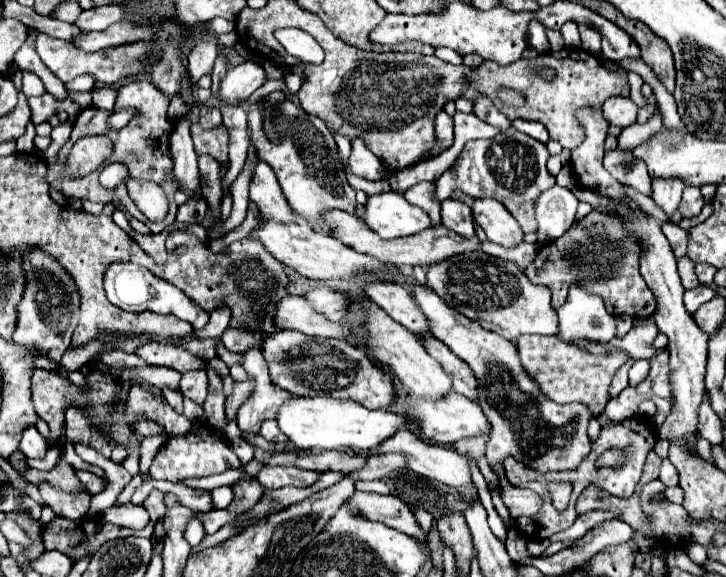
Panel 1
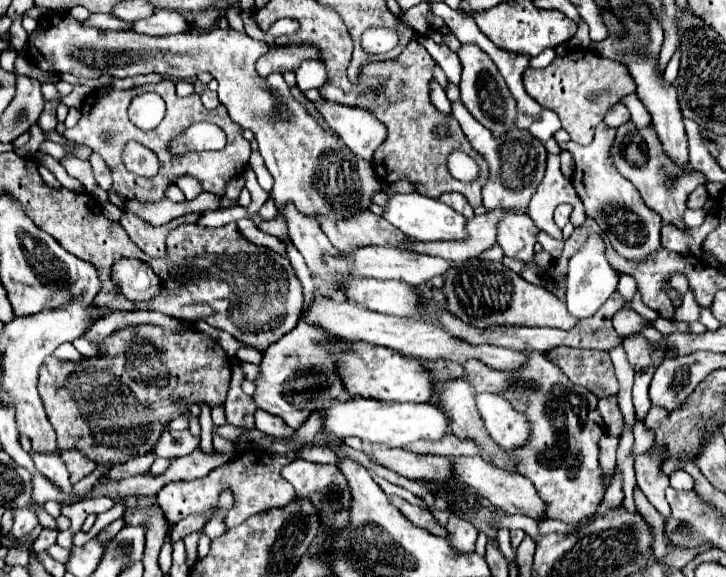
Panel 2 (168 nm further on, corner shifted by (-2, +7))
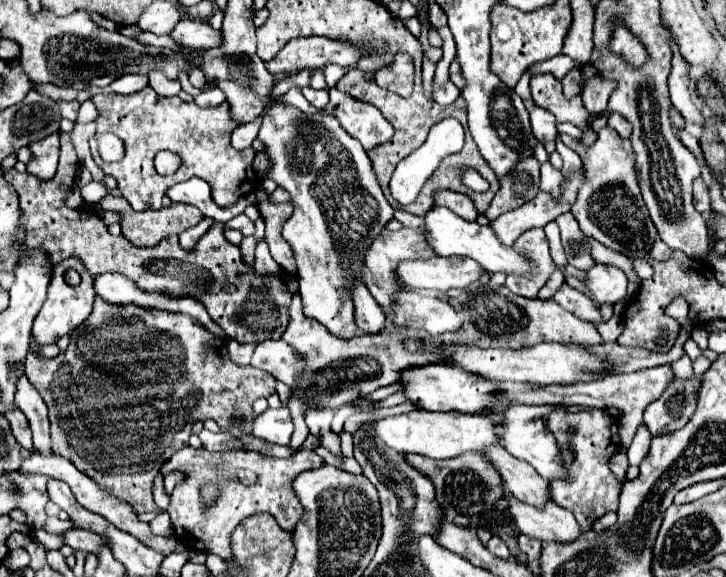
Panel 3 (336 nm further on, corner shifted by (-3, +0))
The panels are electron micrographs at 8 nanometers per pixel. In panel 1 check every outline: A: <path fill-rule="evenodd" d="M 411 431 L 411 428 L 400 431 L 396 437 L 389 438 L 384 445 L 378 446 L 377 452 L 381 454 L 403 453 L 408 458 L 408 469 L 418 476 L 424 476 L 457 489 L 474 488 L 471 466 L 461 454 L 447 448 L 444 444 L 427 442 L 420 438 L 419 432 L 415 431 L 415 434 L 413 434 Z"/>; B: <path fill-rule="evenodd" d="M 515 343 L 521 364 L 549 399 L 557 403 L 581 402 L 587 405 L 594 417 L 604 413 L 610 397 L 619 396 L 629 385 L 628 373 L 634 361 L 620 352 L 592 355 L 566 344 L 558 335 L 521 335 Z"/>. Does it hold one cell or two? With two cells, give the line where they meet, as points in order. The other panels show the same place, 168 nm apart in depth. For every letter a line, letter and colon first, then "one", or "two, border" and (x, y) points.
A: one
B: two, border (627, 358), (611, 378), (608, 387), (610, 396)

